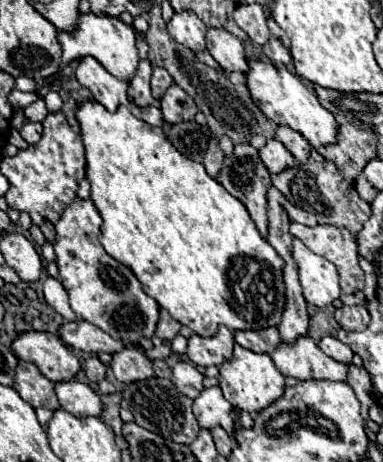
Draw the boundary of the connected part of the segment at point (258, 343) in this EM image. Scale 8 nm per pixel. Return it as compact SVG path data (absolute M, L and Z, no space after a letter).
M264 328L256 332L234 332L234 338L242 348L266 354L270 354L280 344L280 334L276 328Z

